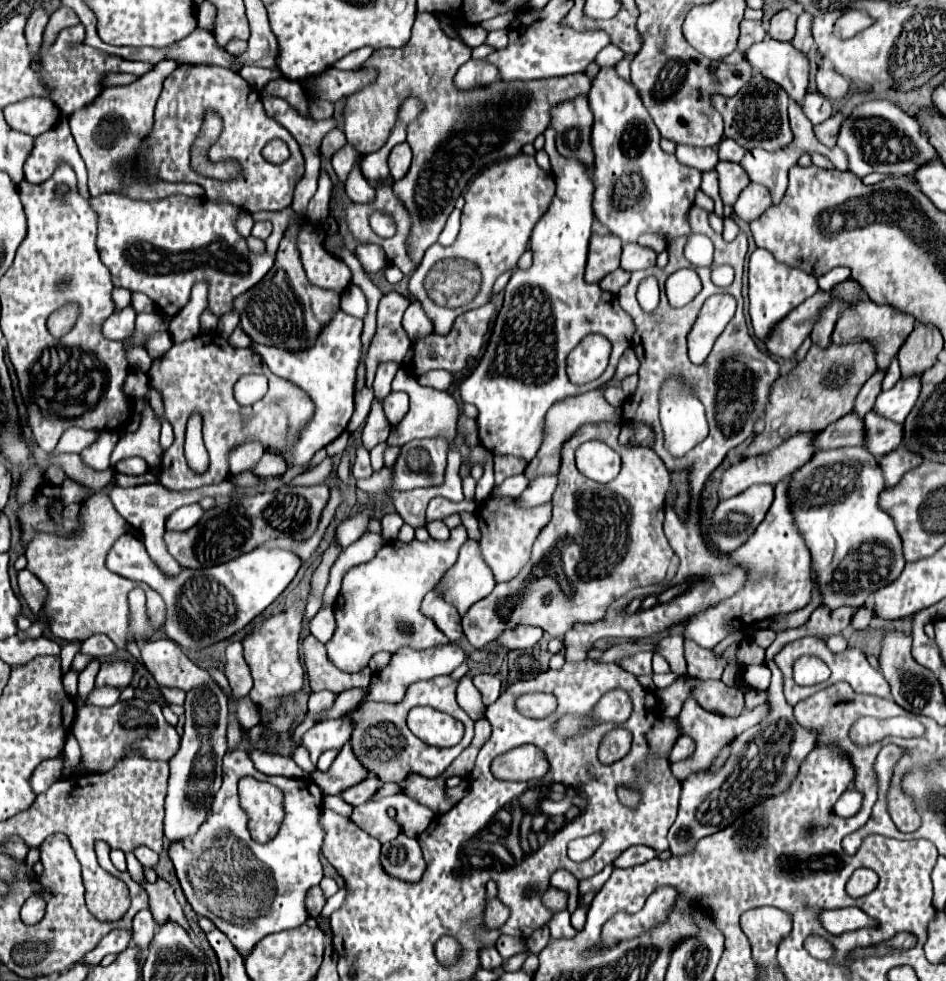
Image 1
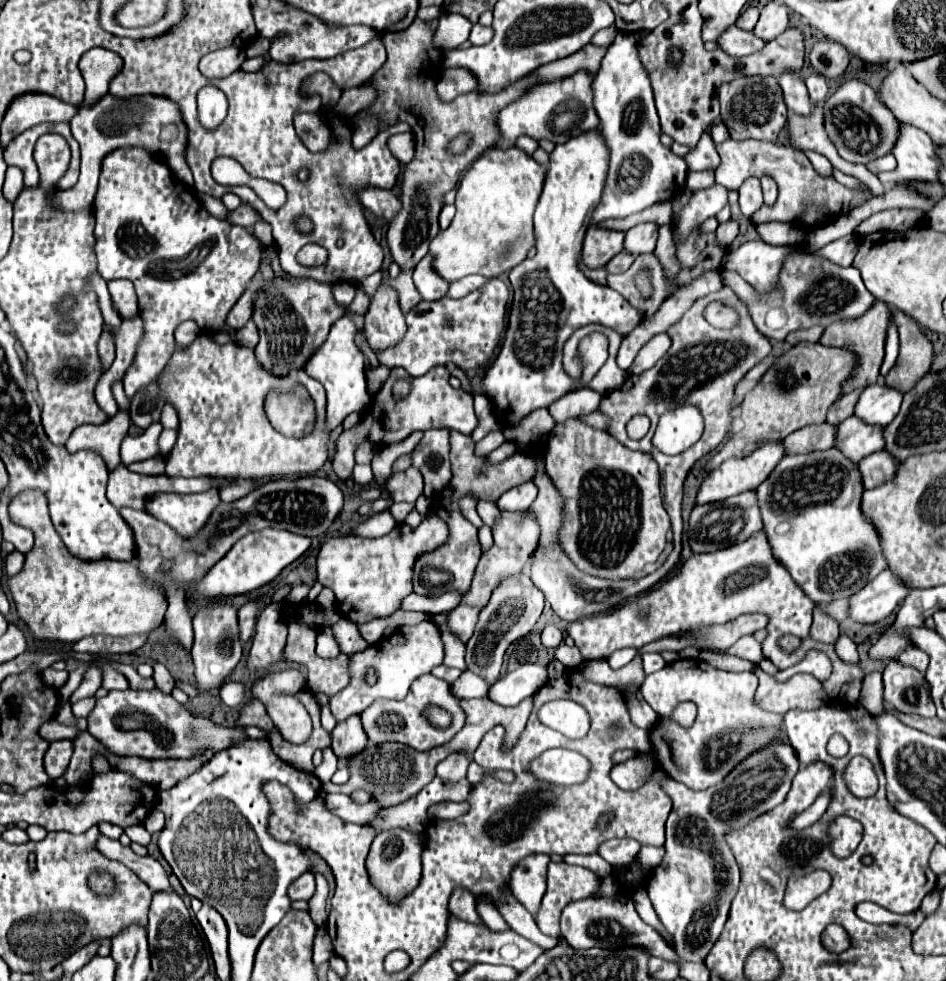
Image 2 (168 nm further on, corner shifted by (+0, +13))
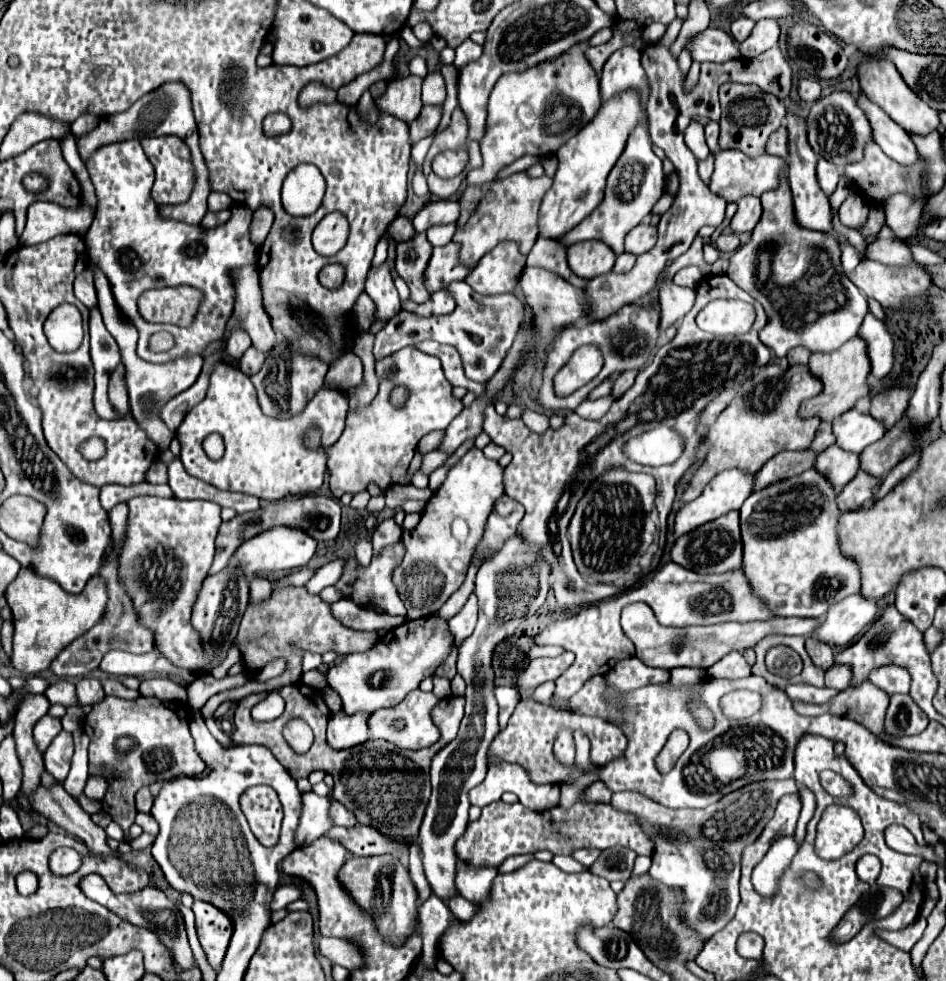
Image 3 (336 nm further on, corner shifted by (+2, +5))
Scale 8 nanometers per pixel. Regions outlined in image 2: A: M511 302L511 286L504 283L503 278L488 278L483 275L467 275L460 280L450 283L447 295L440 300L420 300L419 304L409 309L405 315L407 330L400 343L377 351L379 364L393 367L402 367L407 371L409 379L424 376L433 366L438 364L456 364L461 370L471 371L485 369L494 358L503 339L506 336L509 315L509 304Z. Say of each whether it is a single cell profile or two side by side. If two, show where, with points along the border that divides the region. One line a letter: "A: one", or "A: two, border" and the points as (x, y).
A: two, border (488, 278), (479, 287), (476, 287), (464, 296), (457, 298), (447, 296)

